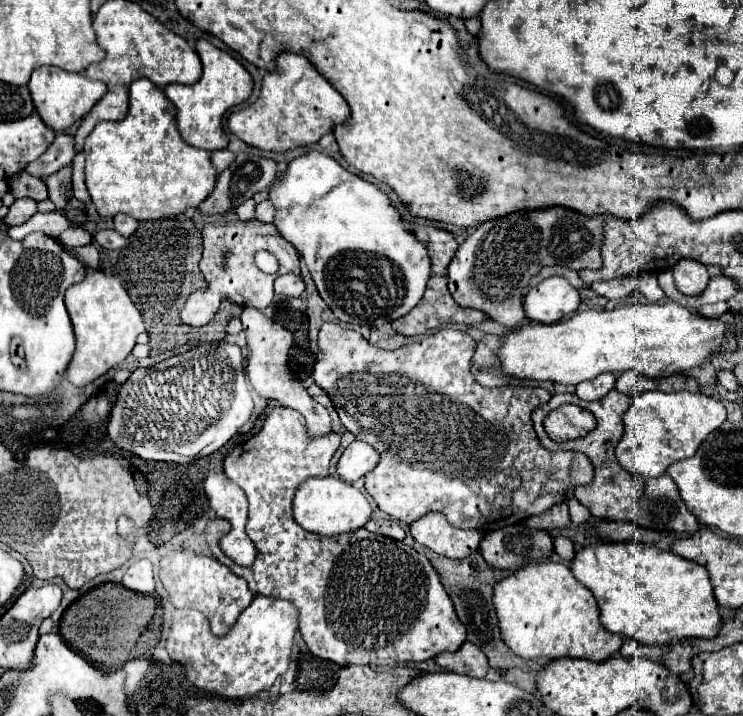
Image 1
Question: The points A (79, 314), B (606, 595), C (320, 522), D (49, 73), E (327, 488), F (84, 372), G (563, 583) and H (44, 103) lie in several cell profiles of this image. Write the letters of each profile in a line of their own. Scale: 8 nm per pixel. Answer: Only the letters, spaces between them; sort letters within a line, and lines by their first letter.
A F
B
C E
D H
G

